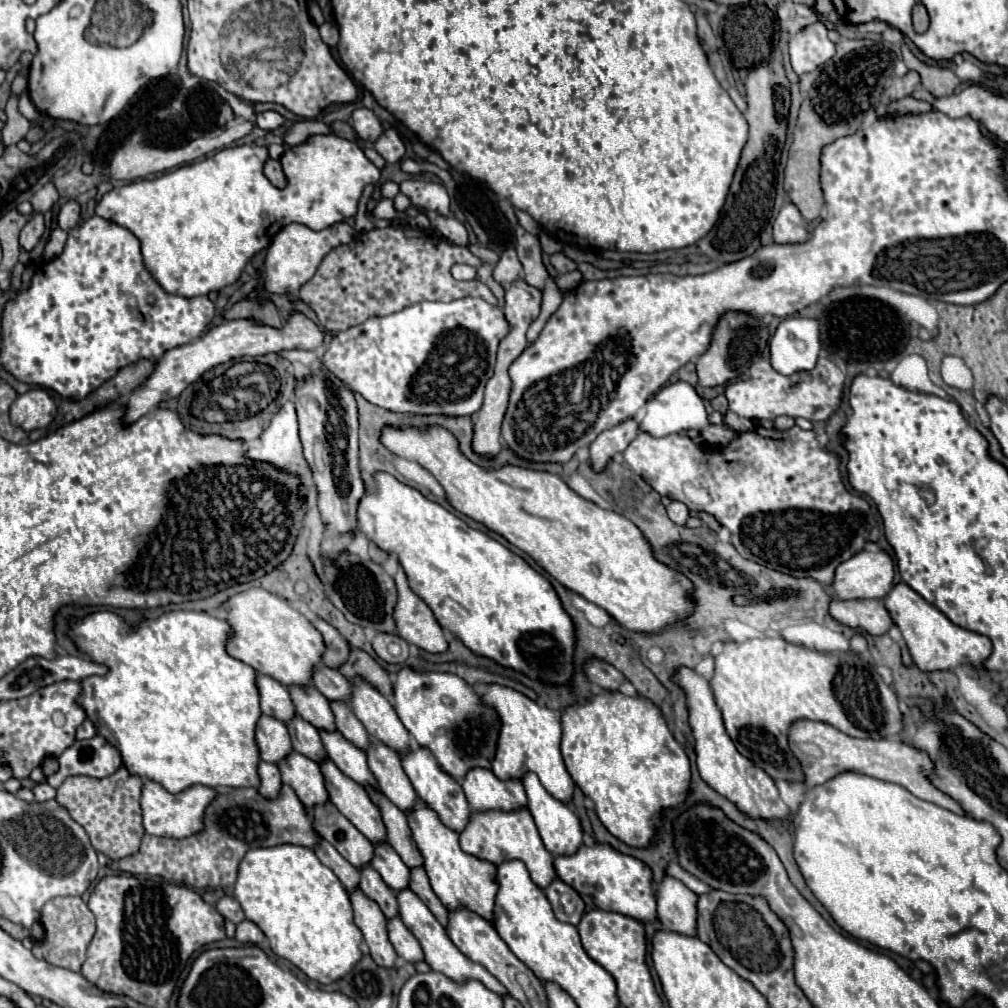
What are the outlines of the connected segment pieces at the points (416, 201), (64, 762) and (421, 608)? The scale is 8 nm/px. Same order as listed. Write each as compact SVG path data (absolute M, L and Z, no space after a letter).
M406 180L400 184L400 192L410 198L410 204L418 210L436 212L448 216L448 192L442 184L422 182L422 180Z
M96 734L94 738L90 740L76 740L60 758L60 768L56 774L52 774L48 778L48 784L58 788L68 776L78 776L78 774L84 774L84 776L92 776L92 778L104 778L104 776L110 776L114 774L120 766L122 766L122 756L120 752L116 750L116 746L112 746L104 736Z
M402 570L396 572L394 580L398 588L398 606L394 612L398 636L430 654L446 652L448 640L444 636L444 630L438 626L432 610L426 606L426 602L422 602L420 596L410 590L406 574Z

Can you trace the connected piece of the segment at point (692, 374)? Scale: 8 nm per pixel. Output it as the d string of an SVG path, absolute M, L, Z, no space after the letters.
M694 362L682 366L682 368L678 370L678 376L680 376L680 380L684 380L684 382L688 382L688 384L696 384L698 378L696 378L696 366L694 366Z

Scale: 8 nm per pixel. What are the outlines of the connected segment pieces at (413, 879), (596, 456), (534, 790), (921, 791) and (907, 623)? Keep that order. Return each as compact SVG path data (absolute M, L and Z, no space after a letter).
M414 868L410 872L410 890L428 906L428 910L436 916L436 920L446 928L448 926L448 910L442 906L442 902L434 894L424 868Z
M634 420L624 422L622 426L614 426L614 430L604 430L590 444L590 466L594 472L606 470L608 462L614 454L620 454L628 448L628 444L638 436L638 424Z
M528 772L522 778L522 784L524 784L526 796L528 796L528 810L534 816L534 822L538 826L538 832L540 832L540 838L542 838L546 850L552 856L572 856L572 854L576 854L578 848L582 846L582 826L580 826L578 816L572 812L572 808L568 804L556 800L552 794L548 794L546 788L540 784L538 776L532 774L532 772Z
M802 720L802 722L796 722L790 730L790 748L804 768L808 786L824 784L842 772L858 772L858 774L866 774L878 780L900 784L902 788L912 792L916 798L942 806L954 814L966 814L958 800L944 794L940 788L932 784L932 774L934 774L932 758L924 750L912 744L906 744L902 740L894 740L894 738L860 740L860 738L850 738L842 734L840 730L834 730L832 726L826 726L822 722Z
M904 582L896 584L890 590L890 594L884 598L884 606L890 610L892 620L896 622L896 626L900 628L900 632L902 632L906 644L908 644L908 650L914 658L914 664L922 672L952 670L956 666L968 666L976 672L974 678L976 678L978 684L992 686L992 676L986 668L986 658L992 654L990 638L952 624L938 608L928 604L920 594L916 594Z

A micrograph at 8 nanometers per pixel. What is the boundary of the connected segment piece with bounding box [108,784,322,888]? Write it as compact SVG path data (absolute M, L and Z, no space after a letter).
M284 784L280 796L274 800L262 798L254 788L236 788L232 792L220 792L218 798L206 808L204 832L182 840L144 834L136 854L120 860L108 860L108 868L132 876L162 876L168 882L192 888L228 888L236 884L238 866L248 850L280 844L316 850L320 840L320 834L314 830L312 814L304 810L290 786Z

